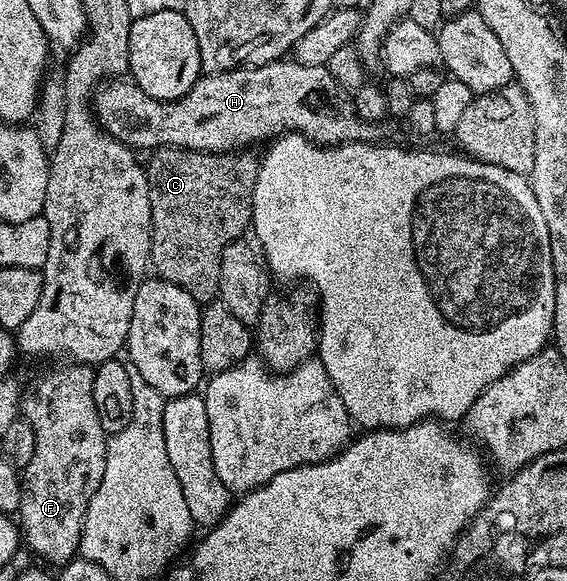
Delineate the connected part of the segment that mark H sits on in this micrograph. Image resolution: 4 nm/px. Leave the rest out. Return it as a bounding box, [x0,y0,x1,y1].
[106,60,394,152]

